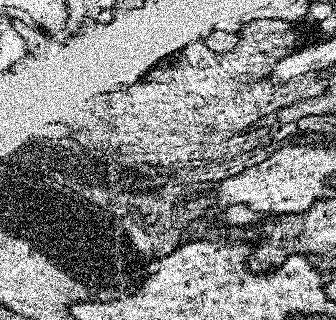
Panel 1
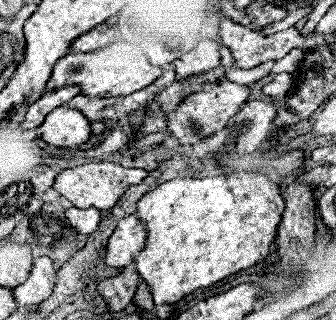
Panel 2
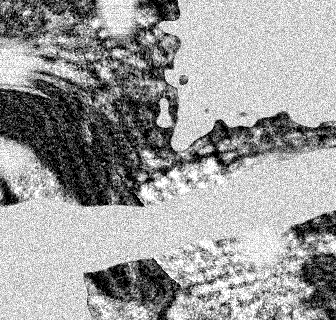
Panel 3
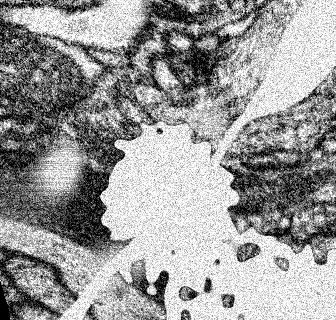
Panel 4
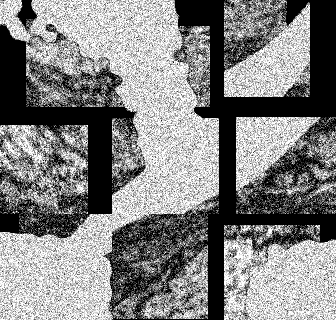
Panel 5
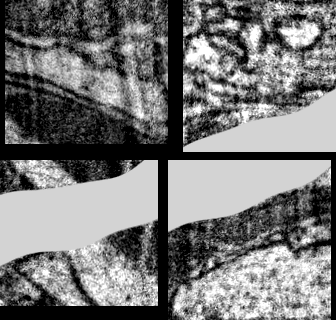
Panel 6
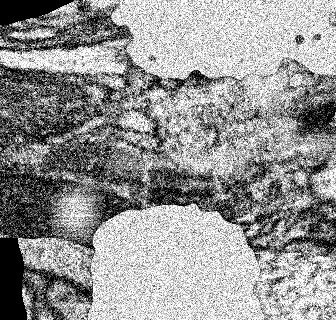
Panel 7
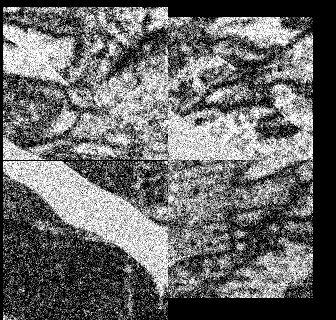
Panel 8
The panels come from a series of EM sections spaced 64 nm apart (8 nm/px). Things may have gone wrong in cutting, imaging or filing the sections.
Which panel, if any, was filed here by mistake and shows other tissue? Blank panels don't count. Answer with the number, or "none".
2

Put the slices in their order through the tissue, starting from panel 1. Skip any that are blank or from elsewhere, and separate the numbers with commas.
1, 8, 7, 4, 5, 3, 6

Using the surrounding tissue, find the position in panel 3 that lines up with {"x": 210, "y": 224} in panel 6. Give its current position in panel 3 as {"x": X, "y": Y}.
{"x": 136, "y": 134}

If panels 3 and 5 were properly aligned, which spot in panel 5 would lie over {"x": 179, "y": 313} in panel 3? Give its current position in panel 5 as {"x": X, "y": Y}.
{"x": 160, "y": 308}

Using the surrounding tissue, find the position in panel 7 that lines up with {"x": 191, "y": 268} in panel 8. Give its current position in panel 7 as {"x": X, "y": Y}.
{"x": 258, "y": 173}

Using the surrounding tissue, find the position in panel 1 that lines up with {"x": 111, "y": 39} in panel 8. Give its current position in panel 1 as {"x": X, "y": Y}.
{"x": 113, "y": 14}

